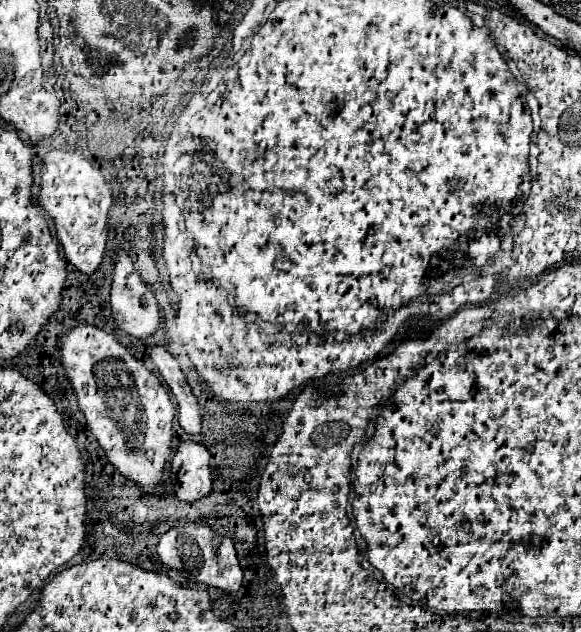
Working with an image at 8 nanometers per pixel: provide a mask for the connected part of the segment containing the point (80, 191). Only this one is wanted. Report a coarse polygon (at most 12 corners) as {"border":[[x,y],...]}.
{"border":[[77,152],[43,160],[39,202],[65,258],[105,256],[111,188]]}

